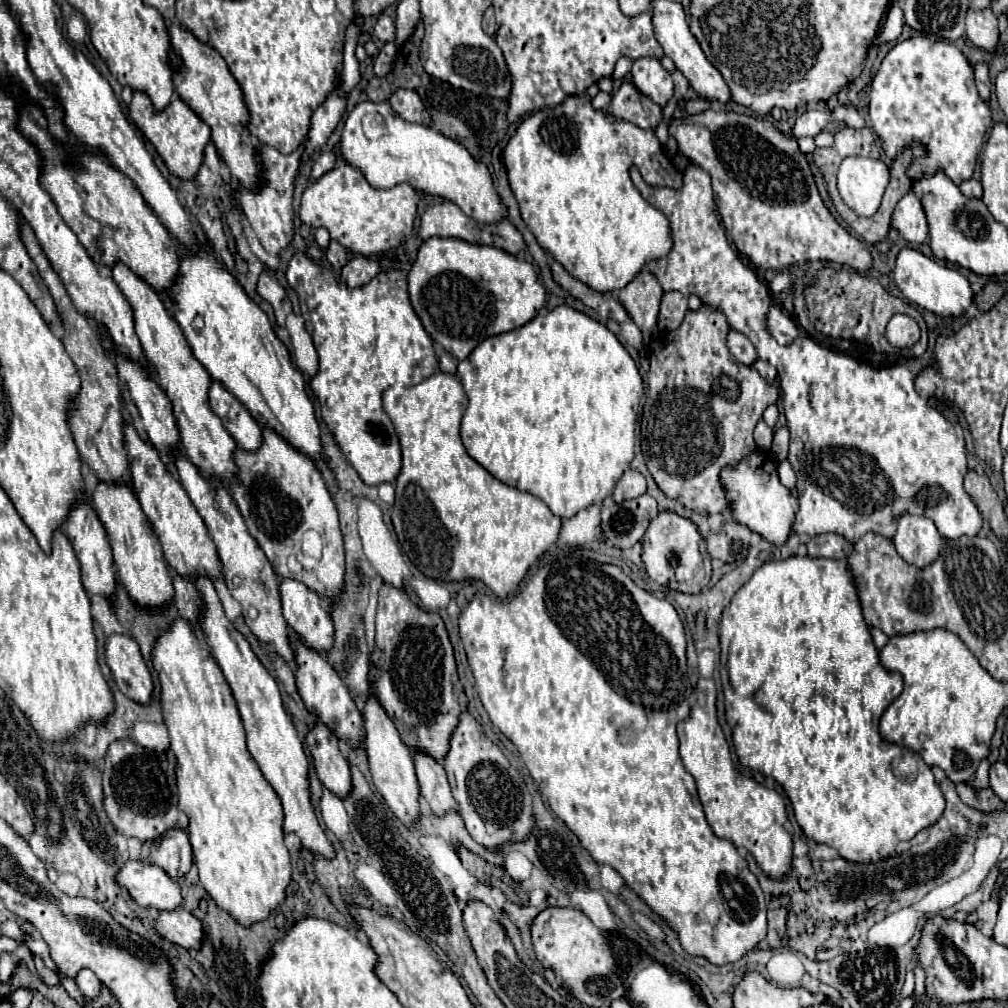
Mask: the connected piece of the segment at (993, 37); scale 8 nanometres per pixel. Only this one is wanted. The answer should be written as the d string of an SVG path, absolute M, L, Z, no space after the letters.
M968 9L966 13L966 37L976 47L992 51L998 43L998 19L992 9Z

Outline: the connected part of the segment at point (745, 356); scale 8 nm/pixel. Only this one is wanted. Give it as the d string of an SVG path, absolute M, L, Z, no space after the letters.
M730 331L730 335L728 335L728 349L730 349L730 353L740 361L740 363L744 363L744 365L752 365L756 359L758 359L758 355L756 355L756 349L754 349L754 345L750 343L750 339L746 339L746 335L742 335L742 333L738 333L738 331Z

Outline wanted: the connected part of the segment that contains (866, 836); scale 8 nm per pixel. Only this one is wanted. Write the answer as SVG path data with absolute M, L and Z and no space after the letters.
M788 557L782 561L770 561L754 571L750 581L740 587L734 595L732 603L724 609L720 621L720 663L730 677L730 691L724 691L724 709L726 709L726 723L732 727L732 743L738 755L740 765L754 769L766 777L772 777L780 783L790 795L790 803L794 807L794 815L798 825L802 827L804 835L814 839L816 843L826 843L834 847L842 859L848 863L872 865L878 861L886 861L890 857L898 857L898 843L910 841L918 831L930 827L940 819L946 807L946 799L934 781L930 765L924 759L900 745L884 743L880 737L878 725L882 713L888 705L902 693L902 677L898 673L886 671L878 661L878 651L872 643L868 627L864 623L858 595L854 591L854 581L850 579L850 567L846 559L810 559L810 557Z

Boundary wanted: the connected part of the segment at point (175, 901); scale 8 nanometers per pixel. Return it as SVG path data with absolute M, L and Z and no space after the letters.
M128 861L118 873L118 883L128 889L128 893L140 907L174 911L184 901L180 885L172 881L158 865Z

